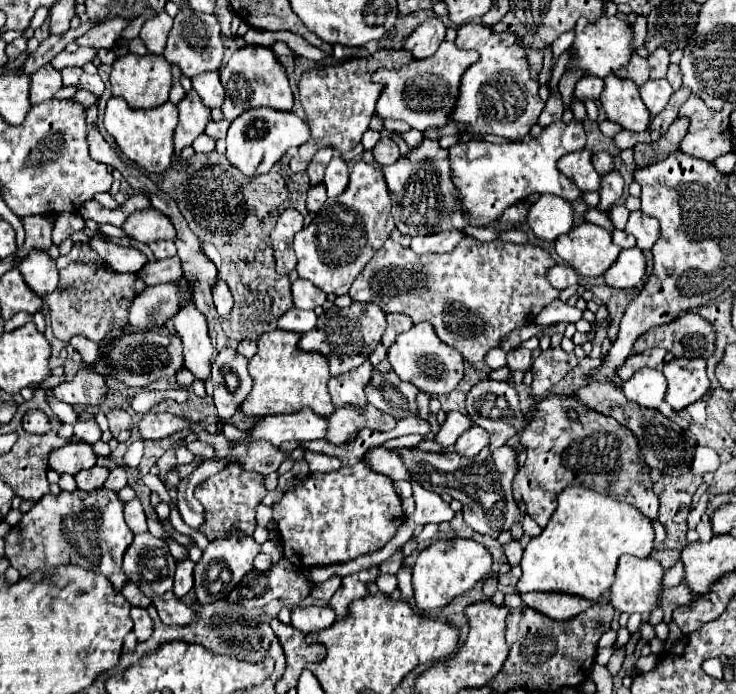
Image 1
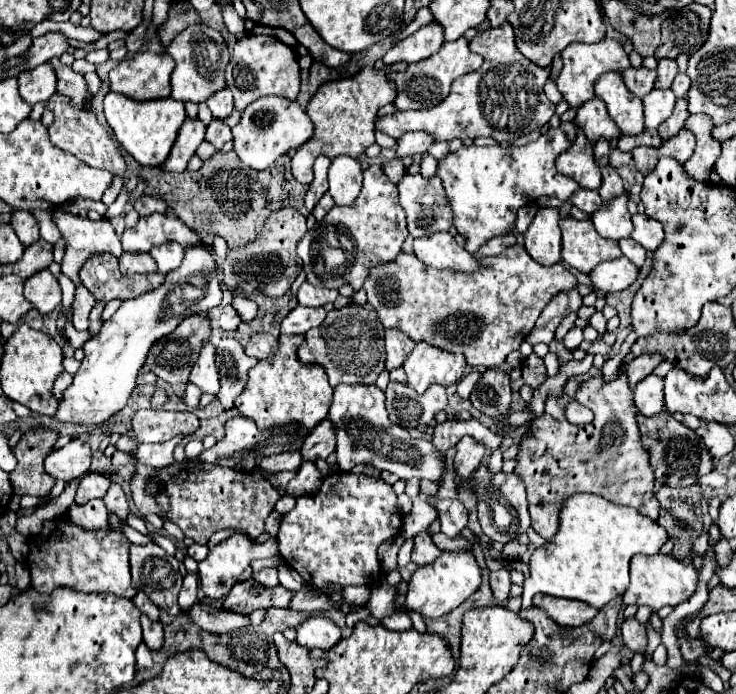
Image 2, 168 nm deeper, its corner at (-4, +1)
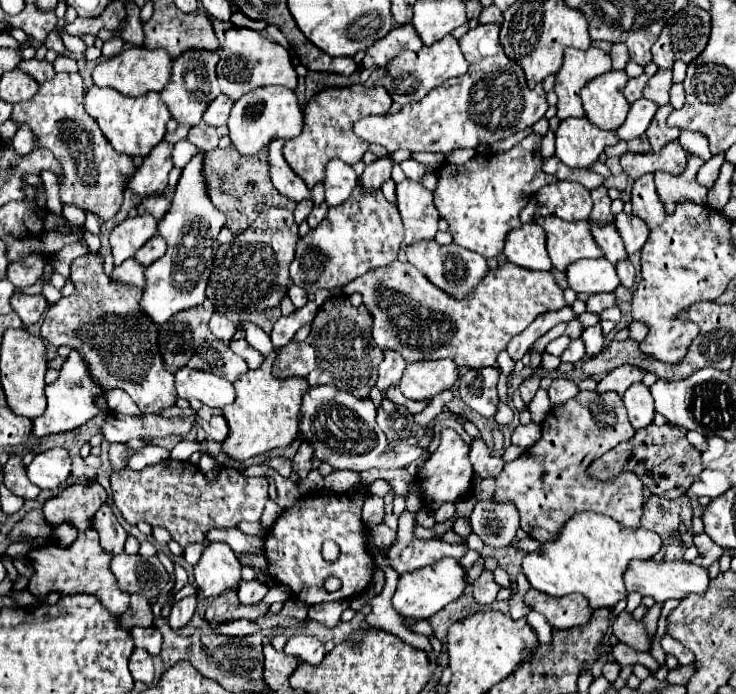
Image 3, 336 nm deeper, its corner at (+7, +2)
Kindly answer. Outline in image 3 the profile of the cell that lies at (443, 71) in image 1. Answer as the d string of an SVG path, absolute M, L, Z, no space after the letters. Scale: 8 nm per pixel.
M447 34L443 40L435 42L433 46L423 46L419 52L405 50L405 52L397 54L387 64L387 76L379 84L389 92L393 102L405 106L405 104L411 104L411 102L425 98L431 88L441 86L445 80L455 78L455 76L463 76L467 72L467 68L469 68L469 64L459 50L459 42L451 34Z

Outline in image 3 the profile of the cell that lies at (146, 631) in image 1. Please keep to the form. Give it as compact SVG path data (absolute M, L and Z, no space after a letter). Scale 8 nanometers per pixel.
M149 626L149 628L133 628L131 636L133 636L135 646L147 650L151 656L161 652L163 638L161 638L161 632L157 632L157 628L153 628L153 626Z

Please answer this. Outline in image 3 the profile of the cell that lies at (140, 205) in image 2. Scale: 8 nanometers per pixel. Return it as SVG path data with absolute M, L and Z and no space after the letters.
M149 196L147 200L143 200L141 204L139 204L139 214L145 214L145 212L149 212L151 216L155 216L157 220L167 212L167 208L169 208L169 200L167 198L163 198L163 196Z

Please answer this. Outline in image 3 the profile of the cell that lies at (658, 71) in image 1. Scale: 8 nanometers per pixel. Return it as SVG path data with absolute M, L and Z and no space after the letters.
M659 70L645 86L643 96L653 100L657 106L669 104L669 90L671 90L671 70Z

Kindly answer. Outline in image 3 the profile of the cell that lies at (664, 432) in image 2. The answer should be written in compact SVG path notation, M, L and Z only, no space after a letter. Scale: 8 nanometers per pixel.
M651 424L647 428L637 430L629 442L621 442L617 448L603 454L589 466L589 474L601 482L613 480L613 476L619 476L621 472L633 472L639 476L643 486L651 490L651 494L669 500L683 496L689 490L689 486L699 478L701 470L703 470L701 452L687 442L685 430L671 424L665 424L661 428Z

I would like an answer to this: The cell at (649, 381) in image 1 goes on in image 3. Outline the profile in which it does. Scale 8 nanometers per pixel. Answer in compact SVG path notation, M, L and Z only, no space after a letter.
M641 382L633 384L625 396L623 396L627 414L629 414L629 422L635 430L639 428L647 428L653 422L655 410L653 410L653 398L647 386L643 386Z

